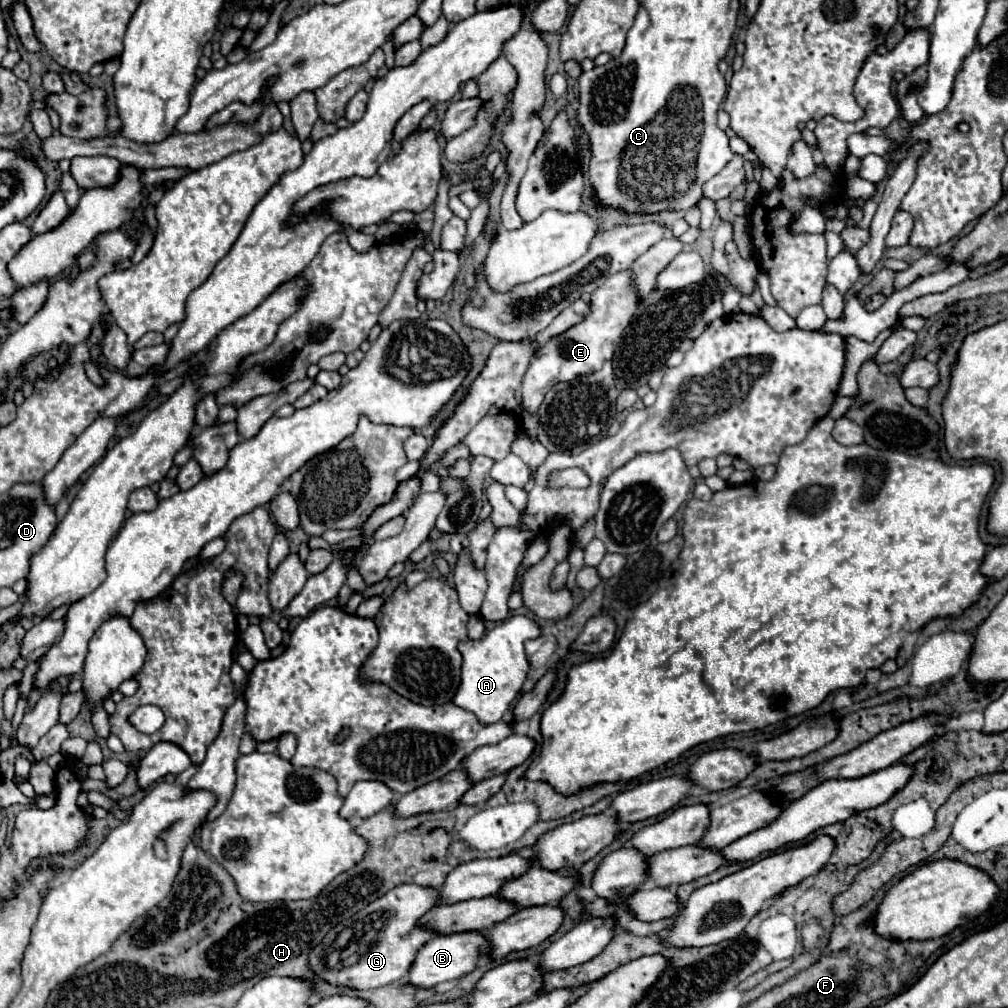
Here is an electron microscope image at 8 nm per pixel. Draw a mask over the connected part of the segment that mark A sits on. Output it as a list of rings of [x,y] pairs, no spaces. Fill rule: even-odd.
[[[515,615],[501,621],[485,637],[477,641],[459,643],[459,651],[463,655],[463,669],[461,669],[461,687],[453,697],[453,703],[465,711],[475,713],[475,717],[485,725],[501,721],[527,679],[529,661],[525,657],[523,645],[525,641],[537,639],[541,635],[543,629],[533,619],[525,615]]]

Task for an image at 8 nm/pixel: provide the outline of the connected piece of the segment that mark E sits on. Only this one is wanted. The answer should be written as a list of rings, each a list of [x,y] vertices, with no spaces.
[[[625,269],[615,275],[611,275],[601,287],[597,287],[591,293],[589,309],[591,313],[565,333],[549,339],[541,349],[535,351],[535,357],[531,359],[525,375],[523,375],[523,409],[529,413],[537,413],[537,407],[541,405],[543,395],[561,381],[573,381],[577,377],[591,375],[593,371],[599,371],[605,361],[613,359],[613,353],[623,337],[623,331],[629,327],[633,313],[639,307],[639,295],[635,291],[633,283],[633,271]]]

